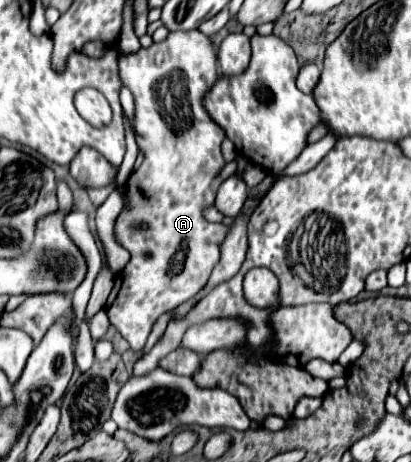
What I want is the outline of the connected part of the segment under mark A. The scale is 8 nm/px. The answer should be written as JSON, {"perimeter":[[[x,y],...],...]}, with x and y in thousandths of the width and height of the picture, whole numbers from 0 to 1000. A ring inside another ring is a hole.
{"perimeter":[[[482,63],[472,67],[418,67],[389,93],[370,93],[365,102],[345,102],[331,115],[287,119],[287,162],[297,180],[326,206],[326,279],[336,323],[350,331],[345,357],[316,379],[307,444],[282,478],[282,522],[316,548],[316,565],[292,587],[292,608],[273,621],[268,643],[258,652],[258,677],[268,703],[316,742],[321,760],[341,760],[355,742],[355,729],[380,699],[380,690],[433,665],[443,652],[472,643],[482,626],[506,608],[521,574],[535,561],[535,535],[555,509],[555,487],[511,483],[496,470],[496,452],[521,444],[521,392],[545,366],[545,344],[535,314],[550,301],[550,288],[530,266],[506,249],[491,227],[491,214],[530,175],[526,149],[526,106],[511,84],[491,76]],[[355,478],[360,496],[331,496],[336,483]],[[345,548],[365,548],[365,561],[345,569]],[[457,565],[506,565],[506,574],[457,574]]]}

